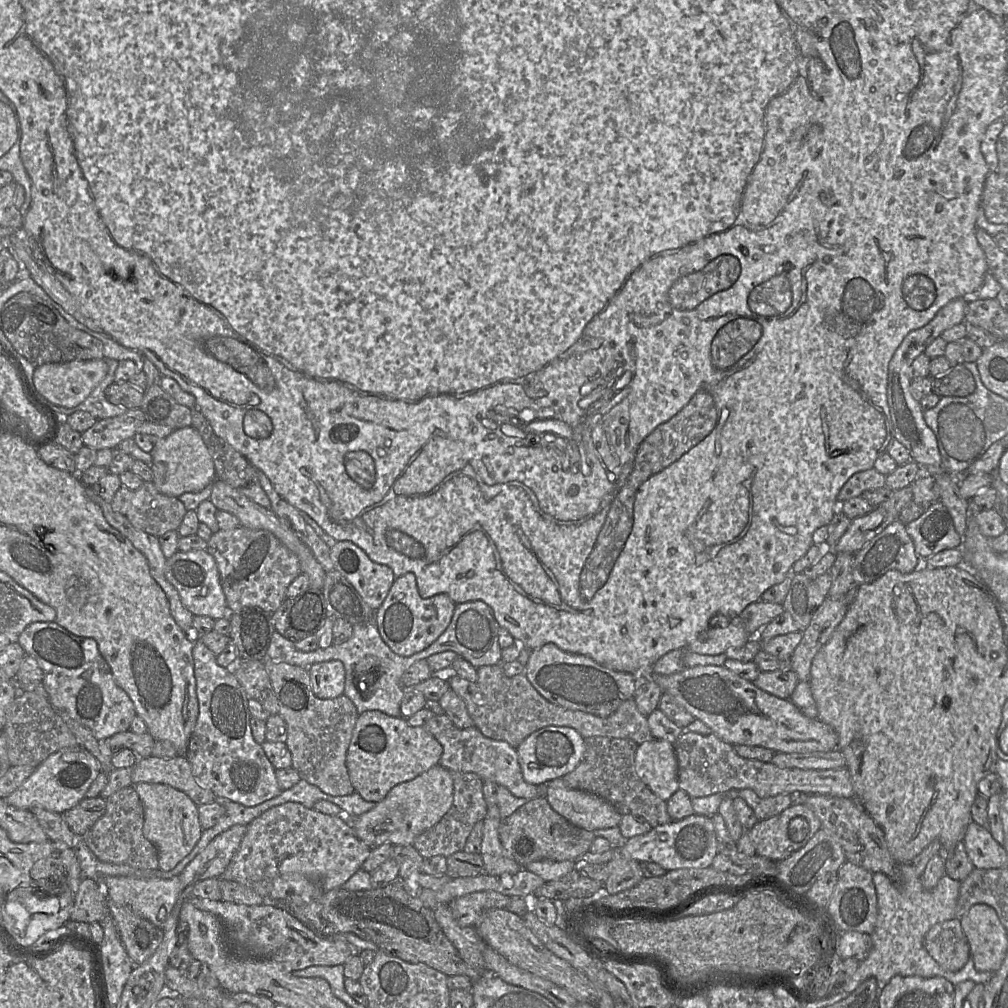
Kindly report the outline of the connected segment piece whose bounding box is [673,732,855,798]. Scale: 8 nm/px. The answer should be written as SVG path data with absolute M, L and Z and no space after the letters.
M683 732L673 743L673 748L678 764L679 789L685 791L690 798L742 789L751 789L761 798L779 794L855 797L851 775L847 767L828 770L780 768L771 762L739 756L731 744L722 741L713 733L701 735L694 732Z

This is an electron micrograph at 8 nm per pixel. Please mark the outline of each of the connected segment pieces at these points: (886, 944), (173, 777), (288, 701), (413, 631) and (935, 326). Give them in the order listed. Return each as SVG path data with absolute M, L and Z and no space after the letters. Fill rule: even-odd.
M910 863L897 864L897 871L898 883L880 872L872 875L877 895L877 920L870 934L872 946L867 958L860 962L856 972L848 980L843 983L834 983L837 989L832 991L832 996L841 992L852 993L870 977L876 978L879 992L896 975L922 978L943 977L954 986L966 980L971 980L976 984L988 983L993 973L977 971L972 956L961 970L951 972L944 970L924 948L924 937L931 927L956 918L961 881L944 875L933 889L927 890L922 885L921 877L915 874Z
M184 754L173 758L139 758L132 767L131 781L131 786L141 782L169 785L183 791L196 806L212 803L216 799L212 791L194 778Z
M262 660L276 696L279 713L287 725L286 745L291 753L292 766L302 780L317 786L331 796L346 796L355 792L346 767L346 754L359 716L353 702L344 694L333 699L320 699L312 691L308 668L284 662Z
M413 573L396 577L381 606L375 611L374 622L389 648L401 656L411 656L432 644L449 625L455 603L446 594L422 598Z
M957 298L941 308L925 326L911 331L896 349L888 366L887 401L892 423L892 437L901 442L909 451L911 460L921 468L921 474L933 476L939 486L939 501L947 508L956 532L962 536L966 531L966 509L968 501L959 492L959 479L950 474L942 465L935 434L923 418L923 410L910 391L913 380L912 363L938 336L956 324L965 322L968 298Z

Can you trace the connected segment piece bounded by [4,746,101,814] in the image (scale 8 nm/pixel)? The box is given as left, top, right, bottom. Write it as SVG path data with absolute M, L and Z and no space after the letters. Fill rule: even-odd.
M83 747L63 748L36 766L34 772L4 799L9 805L19 809L30 810L41 807L63 814L85 797L87 790L100 772L101 767L97 759Z

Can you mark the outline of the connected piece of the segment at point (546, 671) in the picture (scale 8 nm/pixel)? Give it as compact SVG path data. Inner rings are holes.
M553 643L531 651L525 666L527 679L549 702L598 717L608 717L628 699L634 699L636 675L609 669L589 656L570 653Z

